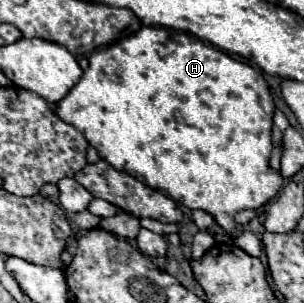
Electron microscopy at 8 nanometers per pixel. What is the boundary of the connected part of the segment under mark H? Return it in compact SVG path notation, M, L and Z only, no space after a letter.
M143 26L137 34L129 36L127 40L121 40L119 44L101 48L97 52L91 54L89 58L89 68L85 70L83 78L73 86L73 90L61 100L57 102L55 114L75 126L79 132L83 132L85 140L97 150L99 158L107 160L113 168L127 172L131 176L135 176L137 180L143 180L147 186L155 188L155 190L165 190L173 200L181 202L183 206L195 210L205 210L207 214L213 216L213 220L227 232L231 234L237 226L233 216L241 210L257 210L263 204L267 204L271 198L277 196L277 192L283 186L283 176L279 174L279 170L273 170L269 166L269 156L271 156L271 126L273 126L273 98L269 92L269 86L263 78L263 74L259 70L255 70L253 66L239 62L235 58L231 58L229 54L225 54L219 48L213 48L211 44L201 42L199 38L187 34L187 32L177 32L177 30L169 30L169 28L151 28L151 26Z

